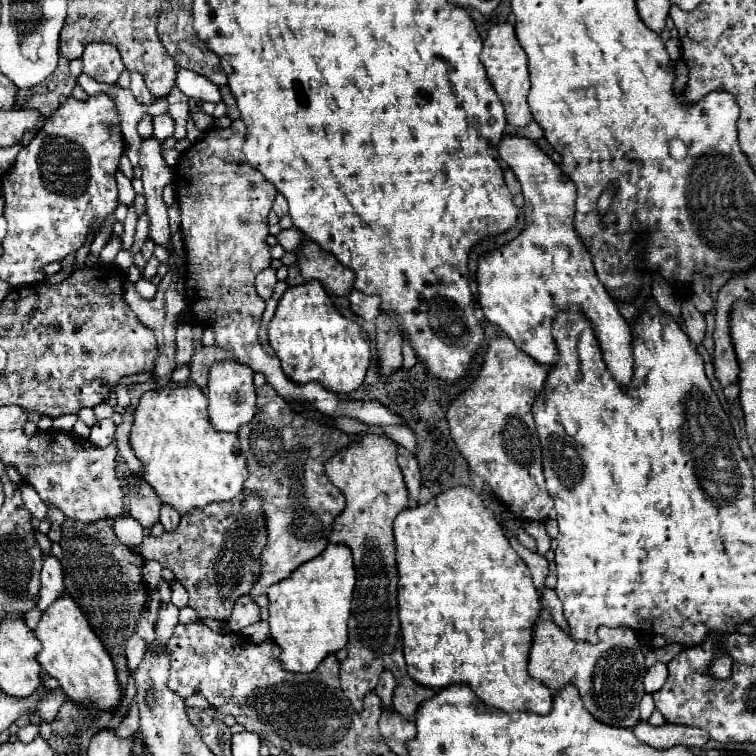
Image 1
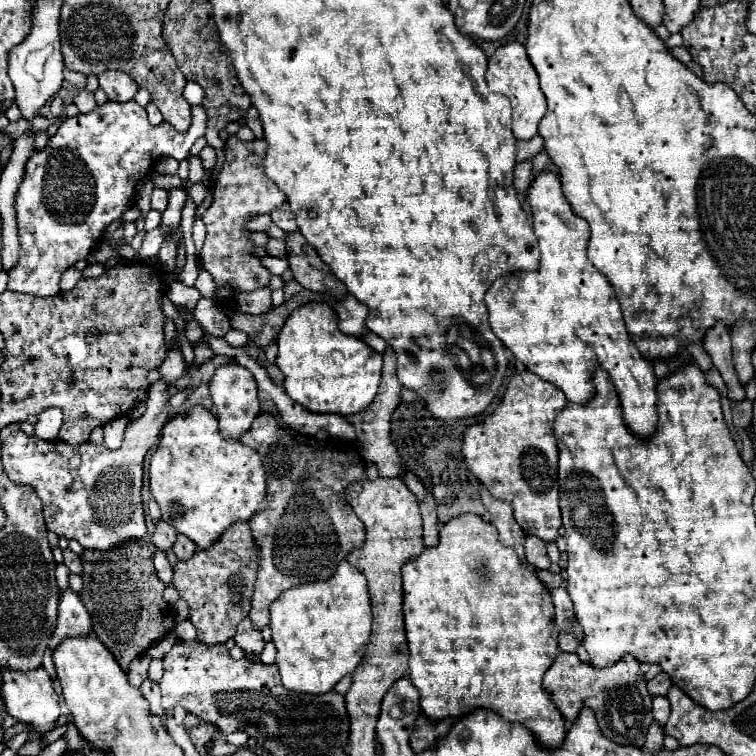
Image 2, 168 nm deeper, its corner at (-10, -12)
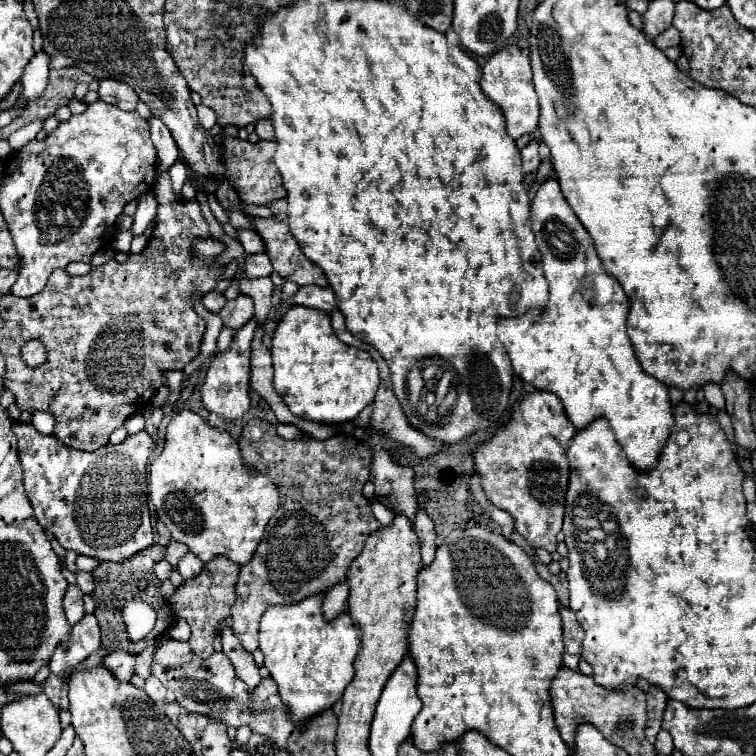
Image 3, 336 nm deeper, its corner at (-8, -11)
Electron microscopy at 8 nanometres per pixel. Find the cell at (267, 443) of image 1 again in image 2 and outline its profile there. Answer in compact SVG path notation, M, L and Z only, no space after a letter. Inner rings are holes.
M263 412L255 418L255 424L251 426L251 432L247 436L239 438L241 444L251 446L255 452L259 452L261 462L267 472L267 508L261 512L255 512L249 520L251 532L255 540L259 542L261 556L259 556L259 572L255 582L255 592L251 598L251 612L249 618L253 620L255 628L263 628L269 624L269 606L283 594L285 590L303 584L305 580L327 580L335 572L341 560L345 560L347 552L351 548L361 548L365 540L365 526L353 512L353 508L345 502L343 490L351 482L365 480L365 462L359 450L353 442L347 440L325 440L319 442L313 436L297 434L291 428L281 426L279 418L271 412Z

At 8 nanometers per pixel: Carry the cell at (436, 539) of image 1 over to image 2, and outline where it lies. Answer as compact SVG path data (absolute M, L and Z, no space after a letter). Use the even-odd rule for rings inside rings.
M461 514L461 516L451 518L447 524L441 524L439 526L439 544L423 548L423 552L419 556L415 556L413 560L409 560L403 566L403 594L405 594L403 596L405 632L407 632L409 652L411 652L411 656L409 656L409 670L411 670L409 678L421 694L421 710L425 712L425 716L429 716L429 720L439 720L439 718L447 718L447 716L463 716L463 714L467 714L467 710L481 706L481 708L493 710L495 714L499 714L499 716L503 716L511 722L519 722L519 724L527 726L535 734L535 738L541 744L545 744L545 748L557 748L559 742L563 742L563 738L565 738L565 718L541 686L545 670L553 664L555 656L559 654L559 646L557 646L559 630L555 626L555 610L553 610L549 590L535 574L527 572L521 566L513 548L503 546L499 542L495 528L487 520L483 520L477 514Z

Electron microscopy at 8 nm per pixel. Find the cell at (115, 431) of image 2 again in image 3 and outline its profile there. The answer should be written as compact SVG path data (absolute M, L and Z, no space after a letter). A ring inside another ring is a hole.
M137 413L137 415L131 415L127 421L125 421L125 429L129 433L139 433L145 429L145 417L143 413Z

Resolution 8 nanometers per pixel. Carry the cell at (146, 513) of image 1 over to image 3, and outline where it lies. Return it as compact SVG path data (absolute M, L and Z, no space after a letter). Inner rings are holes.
M171 541L171 543L167 545L167 555L165 555L165 559L167 559L173 567L177 567L179 559L185 557L187 553L189 553L189 549L187 549L185 545L181 545L181 543L177 543L177 541Z

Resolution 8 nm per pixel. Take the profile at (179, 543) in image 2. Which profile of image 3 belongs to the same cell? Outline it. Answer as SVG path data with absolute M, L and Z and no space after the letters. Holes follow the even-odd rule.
M185 555L185 559L181 559L177 571L183 575L183 579L193 579L203 571L203 563L201 559L197 559L197 555Z

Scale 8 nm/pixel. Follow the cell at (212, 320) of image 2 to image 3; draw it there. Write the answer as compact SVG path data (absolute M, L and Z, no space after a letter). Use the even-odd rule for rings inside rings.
M239 295L233 301L227 301L225 307L219 311L223 325L229 329L241 329L249 317L253 317L253 301L247 295Z

